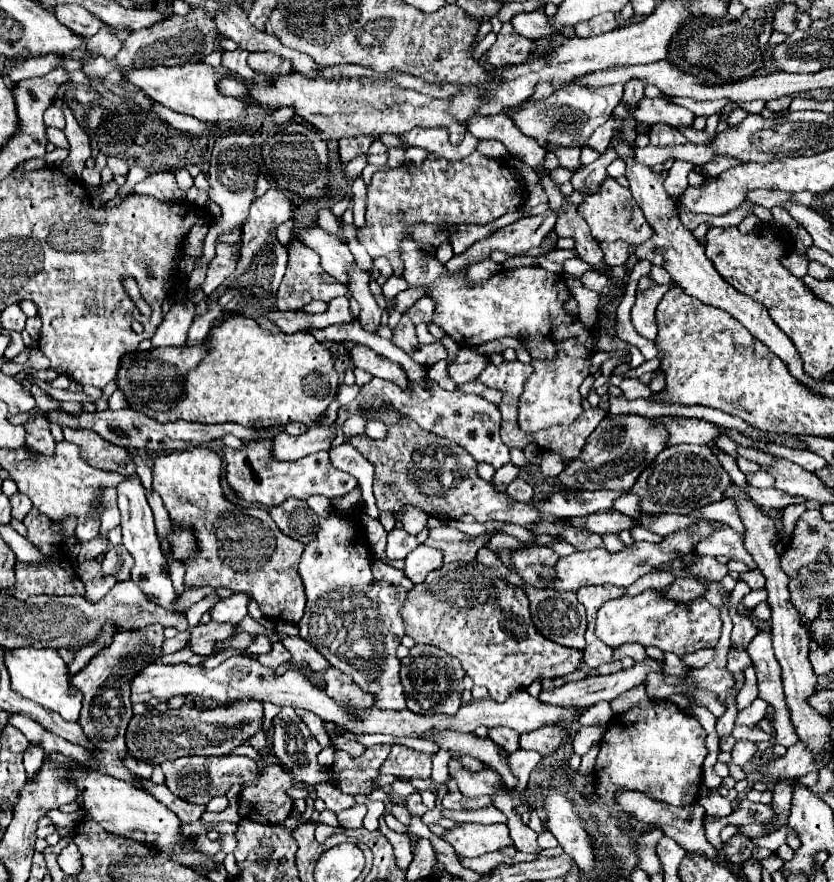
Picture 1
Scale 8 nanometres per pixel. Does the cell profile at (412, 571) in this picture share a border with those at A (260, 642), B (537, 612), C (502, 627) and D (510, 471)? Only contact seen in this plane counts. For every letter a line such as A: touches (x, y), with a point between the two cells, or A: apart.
A: apart
B: apart
C: touches (427, 575)
D: apart

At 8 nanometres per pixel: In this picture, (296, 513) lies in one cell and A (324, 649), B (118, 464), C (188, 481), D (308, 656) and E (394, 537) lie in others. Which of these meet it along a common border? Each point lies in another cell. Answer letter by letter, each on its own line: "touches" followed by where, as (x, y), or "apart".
A: touches (315, 535)
B: apart
C: touches (284, 532)
D: apart
E: apart

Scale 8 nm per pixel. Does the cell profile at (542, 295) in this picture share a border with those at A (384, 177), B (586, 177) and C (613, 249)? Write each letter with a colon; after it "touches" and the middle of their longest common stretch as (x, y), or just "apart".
A: touches (401, 255)
B: apart
C: apart

